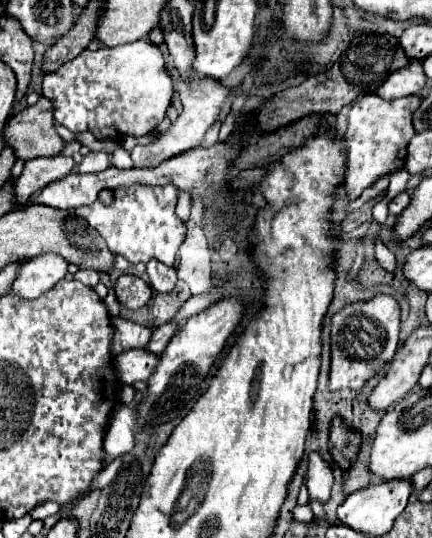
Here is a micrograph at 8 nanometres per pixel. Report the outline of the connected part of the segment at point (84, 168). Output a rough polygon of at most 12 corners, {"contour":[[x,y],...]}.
{"contour":[[90,152],[80,162],[82,174],[96,174],[110,166],[106,152]]}

